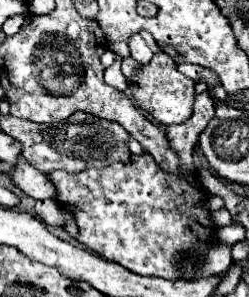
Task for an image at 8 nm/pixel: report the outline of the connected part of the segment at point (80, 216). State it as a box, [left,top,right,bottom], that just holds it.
[49,92,215,280]

